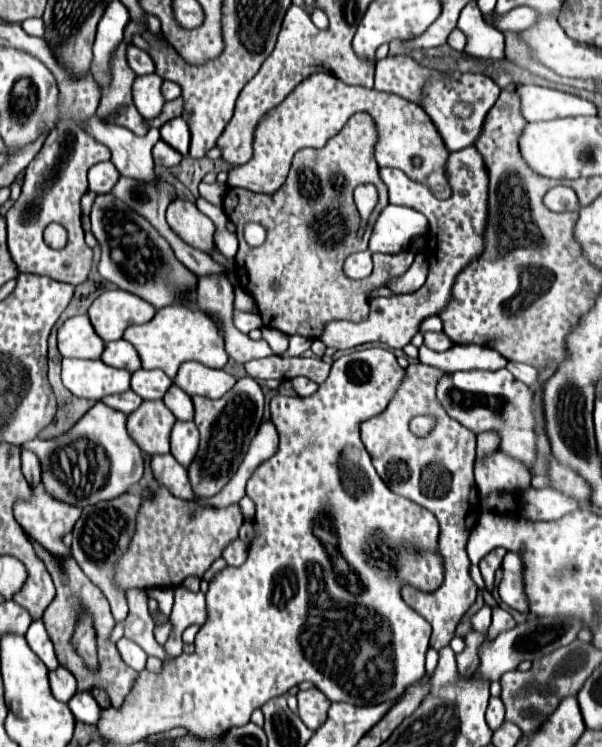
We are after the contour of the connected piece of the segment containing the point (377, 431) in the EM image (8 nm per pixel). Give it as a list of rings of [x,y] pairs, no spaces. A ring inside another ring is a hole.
[[[411,363],[407,367],[405,381],[401,383],[387,409],[361,425],[361,439],[367,443],[367,453],[371,455],[373,467],[385,485],[393,493],[431,511],[439,522],[439,551],[445,561],[443,585],[433,593],[421,593],[413,587],[403,587],[403,599],[433,627],[430,647],[437,651],[449,645],[459,619],[467,613],[477,597],[477,585],[469,575],[471,561],[465,551],[469,533],[477,523],[479,503],[479,493],[473,479],[475,435],[461,423],[453,421],[447,413],[441,413],[441,407],[435,401],[435,387],[443,375],[445,371],[437,367]],[[415,415],[435,417],[435,427],[425,437],[417,437],[409,429],[409,421]]]

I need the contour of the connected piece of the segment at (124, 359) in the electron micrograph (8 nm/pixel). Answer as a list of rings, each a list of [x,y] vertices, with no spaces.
[[[125,339],[119,341],[111,341],[105,345],[105,351],[101,355],[101,361],[111,365],[111,367],[121,367],[127,369],[131,373],[135,373],[141,367],[141,359],[139,353],[135,351],[133,345],[129,345]]]

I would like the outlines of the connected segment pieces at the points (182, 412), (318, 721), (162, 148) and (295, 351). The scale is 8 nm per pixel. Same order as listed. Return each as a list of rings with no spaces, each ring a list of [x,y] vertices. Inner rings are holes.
[[[171,385],[169,391],[165,393],[165,405],[171,409],[171,413],[179,419],[179,421],[191,421],[193,419],[193,403],[191,397],[181,391],[177,385]]]
[[[313,687],[309,691],[299,691],[297,699],[299,699],[299,717],[301,717],[301,721],[311,731],[319,729],[325,723],[327,709],[329,709],[331,701],[317,687]]]
[[[157,141],[153,147],[153,159],[155,159],[155,163],[159,163],[163,167],[175,167],[181,163],[183,155],[177,153],[177,149],[167,145],[165,141]]]
[[[291,337],[289,341],[289,349],[285,353],[281,353],[281,357],[297,357],[301,355],[303,351],[307,351],[311,347],[311,341],[309,339],[303,339],[303,337]]]

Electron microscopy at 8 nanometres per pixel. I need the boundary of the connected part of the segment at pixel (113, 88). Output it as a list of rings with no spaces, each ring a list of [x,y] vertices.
[[[121,43],[113,55],[113,81],[107,89],[101,91],[101,103],[97,113],[103,119],[109,119],[117,125],[131,129],[137,135],[145,135],[149,131],[147,121],[137,113],[133,105],[133,81],[137,75],[127,65],[125,43]]]

